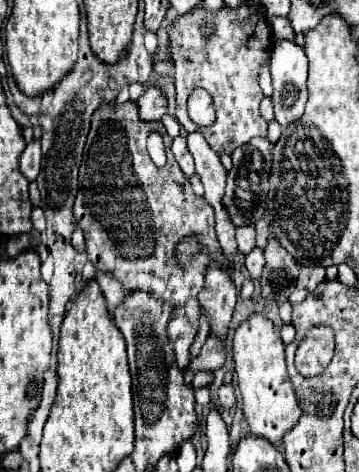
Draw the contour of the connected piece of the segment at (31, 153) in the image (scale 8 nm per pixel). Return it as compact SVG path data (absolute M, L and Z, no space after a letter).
M32 141L26 145L20 157L20 169L28 181L34 181L40 171L40 141Z

